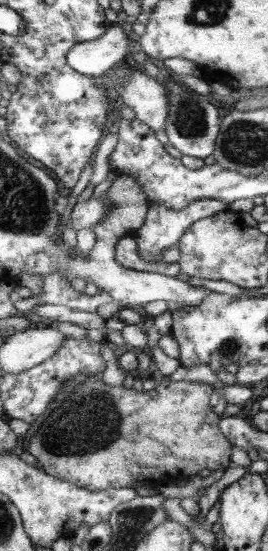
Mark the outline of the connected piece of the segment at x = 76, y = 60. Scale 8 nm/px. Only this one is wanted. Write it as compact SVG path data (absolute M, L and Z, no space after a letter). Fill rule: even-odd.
M115 23L101 38L77 43L69 49L67 64L89 77L104 77L115 66L130 60L128 34Z

